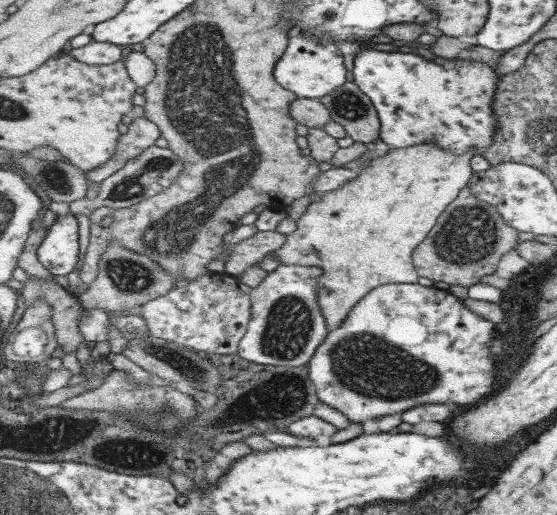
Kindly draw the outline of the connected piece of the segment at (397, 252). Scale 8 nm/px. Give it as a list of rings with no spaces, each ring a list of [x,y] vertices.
[[[435,143],[391,148],[384,156],[371,158],[355,181],[325,192],[323,199],[308,205],[304,215],[296,221],[297,229],[286,234],[285,243],[273,253],[280,264],[319,267],[324,272],[319,279],[318,302],[330,331],[341,327],[357,303],[377,287],[419,281],[413,253],[432,233],[441,215],[468,187],[474,175],[472,157],[473,153],[453,155]]]

